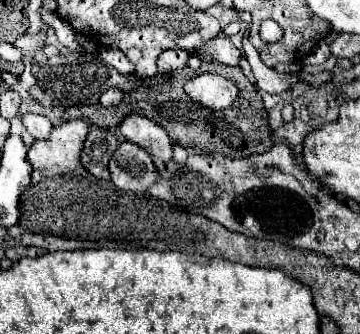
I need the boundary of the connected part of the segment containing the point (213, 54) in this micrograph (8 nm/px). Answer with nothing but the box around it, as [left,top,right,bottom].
[199,36,241,66]

